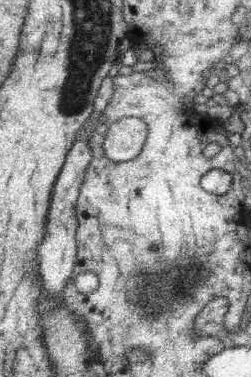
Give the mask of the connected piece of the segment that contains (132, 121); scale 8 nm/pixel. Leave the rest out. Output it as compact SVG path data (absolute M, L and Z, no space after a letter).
M122 117L112 123L104 135L102 146L114 163L135 159L148 136L148 125L138 117Z

